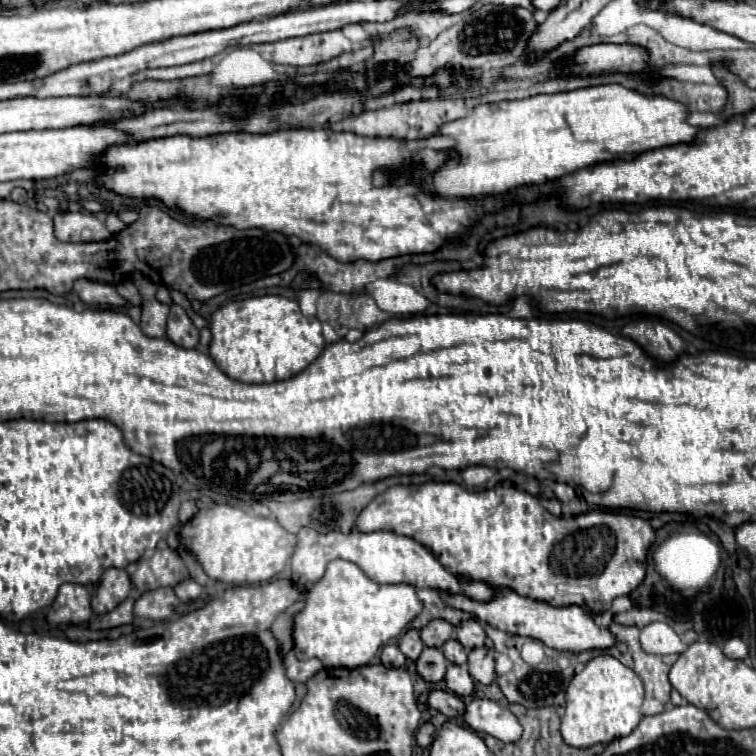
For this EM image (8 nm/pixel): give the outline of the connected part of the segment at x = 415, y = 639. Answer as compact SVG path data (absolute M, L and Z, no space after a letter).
M414 628L408 630L408 632L400 638L398 646L400 646L400 650L404 652L404 656L410 658L410 660L416 660L416 658L420 656L420 652L424 650L424 642L422 642L422 638L420 638L420 632L414 630Z

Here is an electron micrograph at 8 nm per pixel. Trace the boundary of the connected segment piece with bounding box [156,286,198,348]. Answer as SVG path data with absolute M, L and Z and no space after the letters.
M164 286L158 288L156 298L164 304L170 306L170 316L168 316L168 340L172 340L176 346L180 348L196 348L198 346L198 328L192 324L192 320L188 318L188 314L184 312L184 308L176 306L170 300L170 294Z

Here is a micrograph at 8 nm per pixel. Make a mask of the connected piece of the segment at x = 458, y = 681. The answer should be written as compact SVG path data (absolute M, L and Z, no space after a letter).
M448 664L444 680L446 680L448 690L452 690L454 694L458 694L460 698L470 696L472 690L474 690L474 680L468 674L468 666L466 664L460 664L460 666L458 664Z

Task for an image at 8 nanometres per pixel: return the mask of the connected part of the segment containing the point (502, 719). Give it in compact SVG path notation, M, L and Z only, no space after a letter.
M468 700L462 720L474 732L490 734L502 742L516 742L522 736L522 728L516 716L492 700Z

